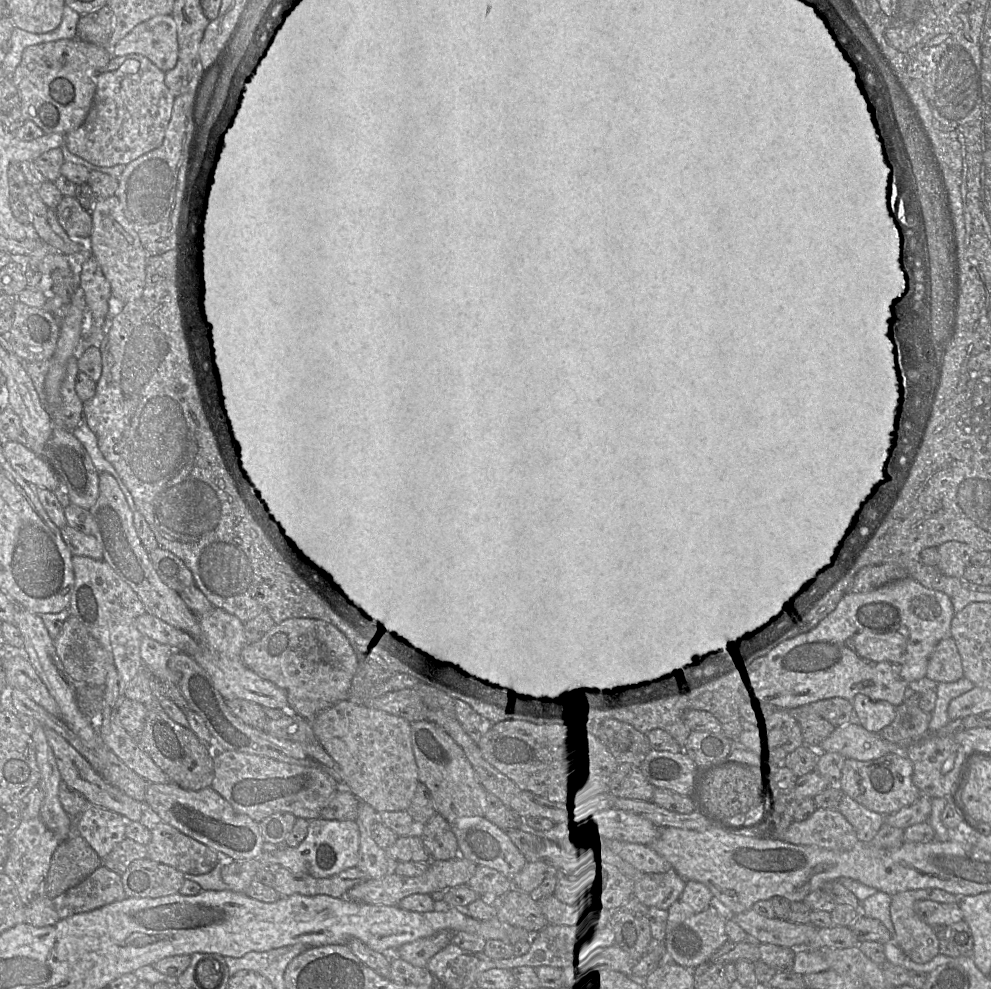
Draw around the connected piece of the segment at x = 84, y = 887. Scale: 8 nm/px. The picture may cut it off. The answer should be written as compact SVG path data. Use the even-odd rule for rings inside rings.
M99 866L78 885L52 899L60 919L85 913L126 898L121 876Z

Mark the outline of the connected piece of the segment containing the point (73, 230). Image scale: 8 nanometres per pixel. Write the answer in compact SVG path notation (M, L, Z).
M63 196L55 212L70 237L88 241L93 229L91 211L84 209L76 197Z

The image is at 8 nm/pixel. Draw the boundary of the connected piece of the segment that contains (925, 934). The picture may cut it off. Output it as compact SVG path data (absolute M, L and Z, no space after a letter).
M938 888L912 889L896 893L891 896L890 915L894 926L894 941L906 956L915 963L924 964L931 961L940 953L940 939L935 934L933 927L924 921L914 910L917 900L932 900L940 903L958 903L959 897Z

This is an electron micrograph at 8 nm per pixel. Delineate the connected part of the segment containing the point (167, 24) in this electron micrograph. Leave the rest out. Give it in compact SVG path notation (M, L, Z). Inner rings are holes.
M172 14L157 15L138 24L118 41L111 54L142 55L163 72L173 69L178 61L178 38Z

